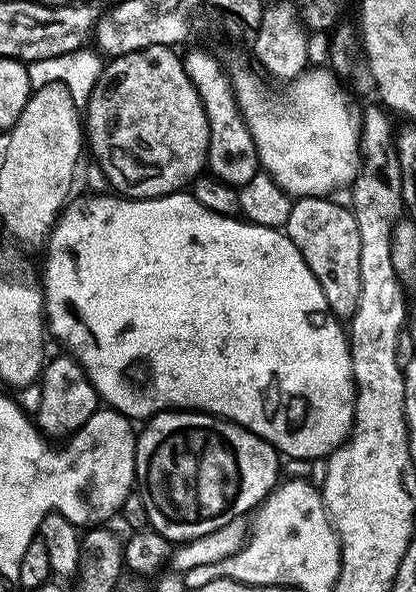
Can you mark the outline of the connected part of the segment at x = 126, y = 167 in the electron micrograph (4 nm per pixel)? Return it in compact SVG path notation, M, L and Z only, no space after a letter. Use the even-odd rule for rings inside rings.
M157 45L140 51L132 51L128 55L115 57L105 62L100 79L96 83L96 87L92 87L92 95L84 106L84 137L88 142L89 152L90 149L94 152L94 157L98 160L103 175L110 180L111 187L109 186L109 188L124 197L141 199L144 197L166 197L170 193L181 193L207 168L208 119L204 115L202 100L200 95L196 95L196 87L192 87L188 75L184 75L181 56L168 45Z

